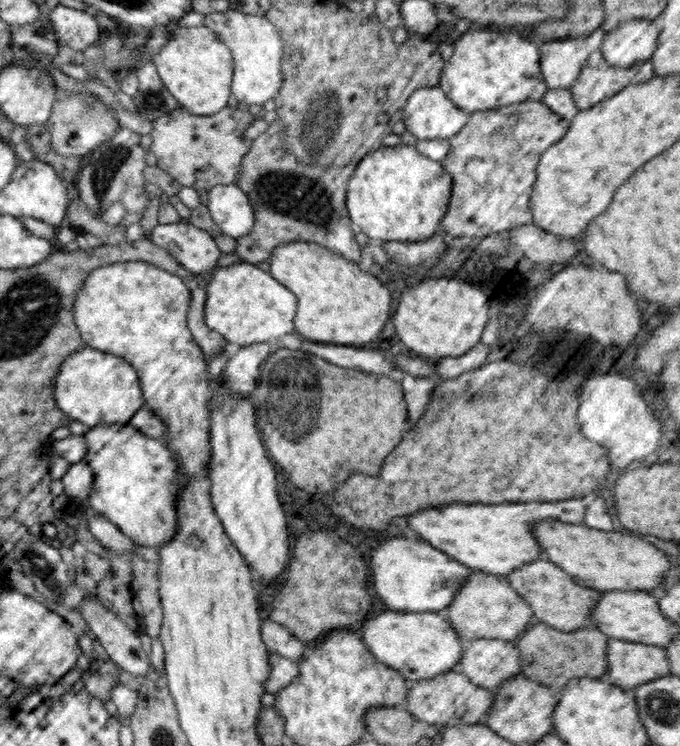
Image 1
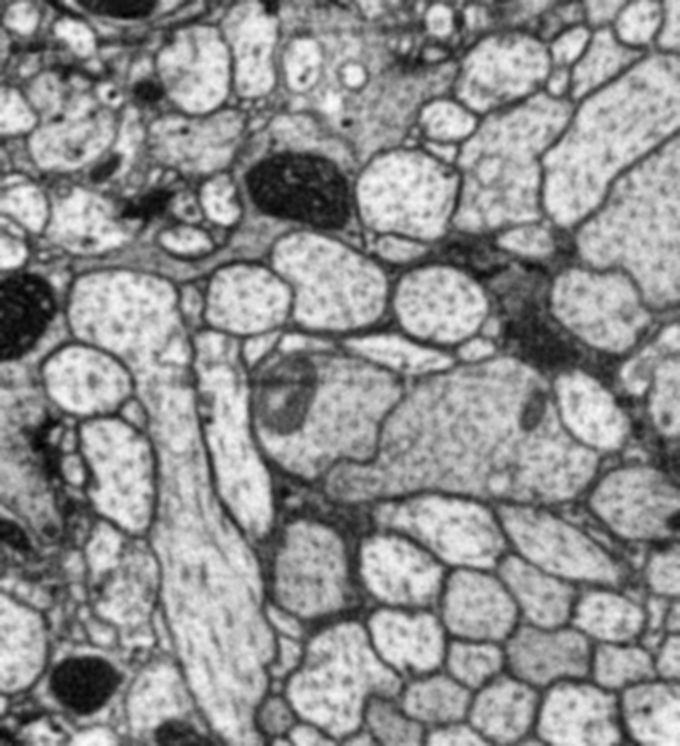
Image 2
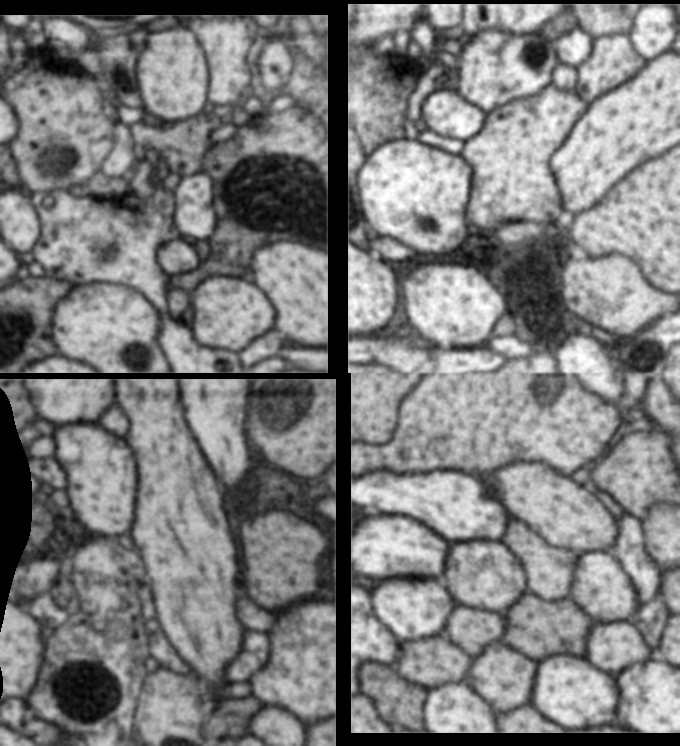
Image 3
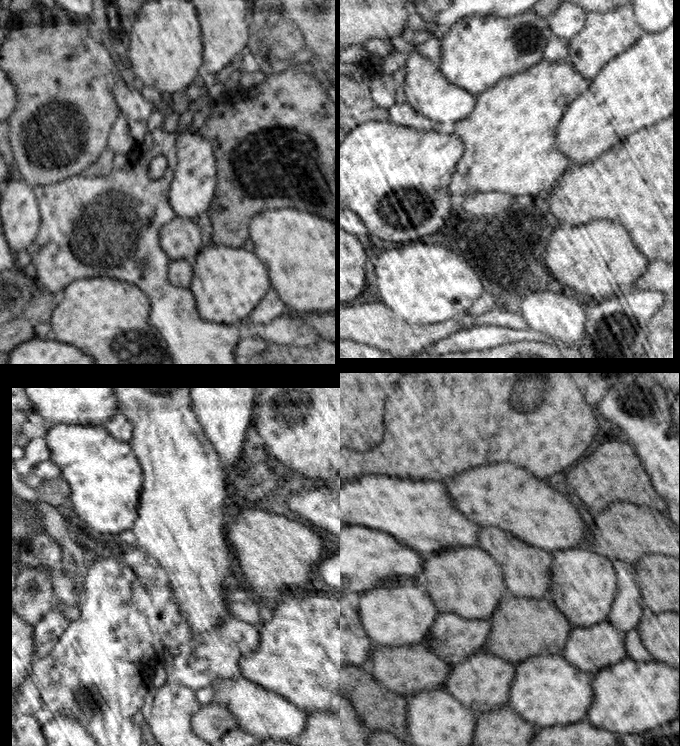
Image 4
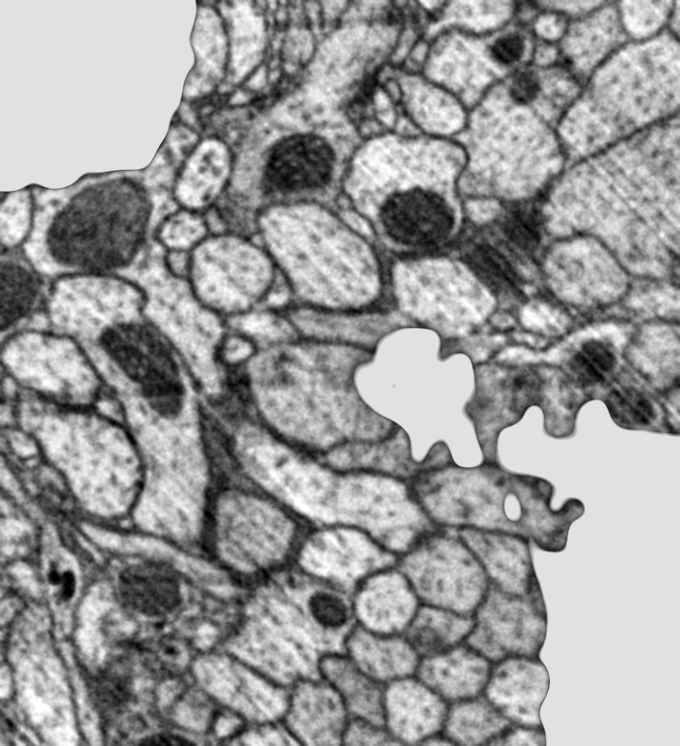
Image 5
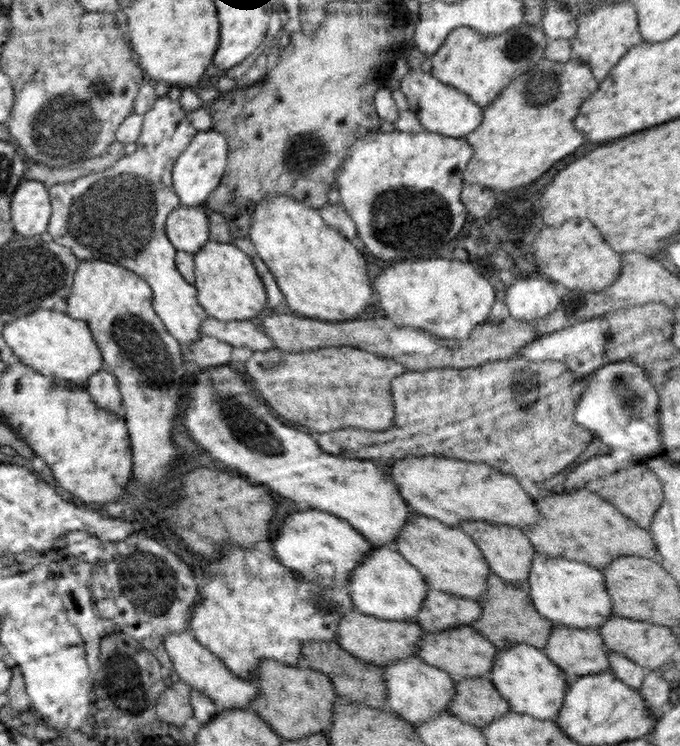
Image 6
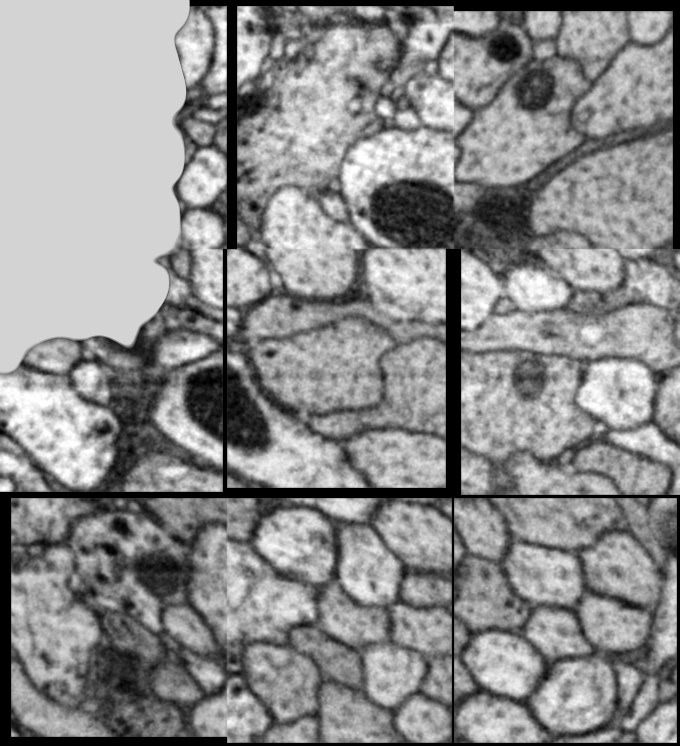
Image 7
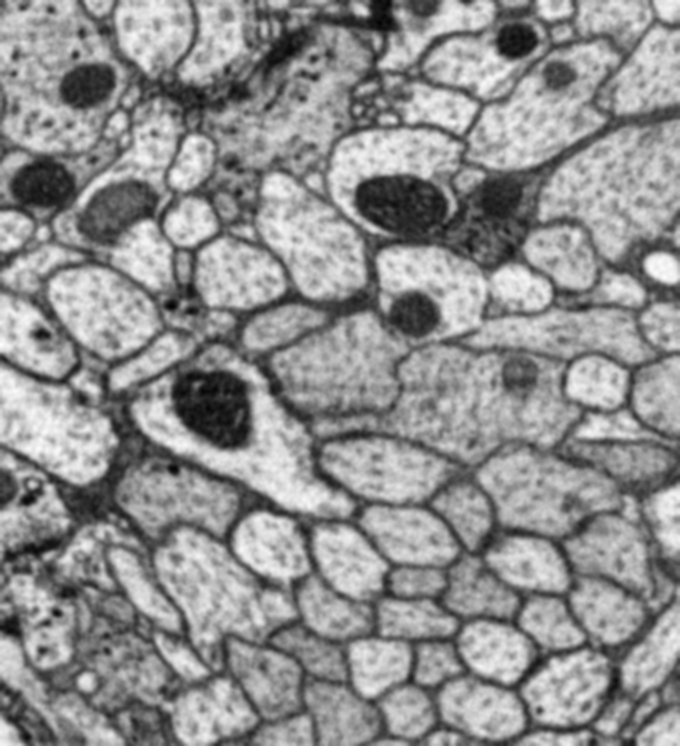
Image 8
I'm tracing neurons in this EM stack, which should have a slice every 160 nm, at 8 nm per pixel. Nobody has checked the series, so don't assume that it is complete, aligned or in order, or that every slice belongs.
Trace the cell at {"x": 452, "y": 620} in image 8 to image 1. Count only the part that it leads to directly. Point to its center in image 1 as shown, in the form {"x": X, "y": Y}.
{"x": 523, "y": 711}

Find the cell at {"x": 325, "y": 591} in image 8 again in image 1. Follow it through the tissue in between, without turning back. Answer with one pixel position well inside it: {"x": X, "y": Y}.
{"x": 448, "y": 700}

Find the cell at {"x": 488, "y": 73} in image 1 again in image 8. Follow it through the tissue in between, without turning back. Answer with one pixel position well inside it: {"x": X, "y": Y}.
{"x": 488, "y": 64}

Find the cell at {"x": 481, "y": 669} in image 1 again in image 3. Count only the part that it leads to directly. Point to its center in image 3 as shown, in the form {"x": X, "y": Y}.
{"x": 472, "y": 630}

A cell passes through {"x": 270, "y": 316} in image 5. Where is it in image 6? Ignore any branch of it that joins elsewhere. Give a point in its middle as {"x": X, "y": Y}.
{"x": 241, "y": 333}

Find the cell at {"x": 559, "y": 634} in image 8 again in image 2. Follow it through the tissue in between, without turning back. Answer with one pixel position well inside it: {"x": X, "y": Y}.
{"x": 615, "y": 666}

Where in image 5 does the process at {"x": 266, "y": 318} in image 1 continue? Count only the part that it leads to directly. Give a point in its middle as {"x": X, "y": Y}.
{"x": 232, "y": 276}

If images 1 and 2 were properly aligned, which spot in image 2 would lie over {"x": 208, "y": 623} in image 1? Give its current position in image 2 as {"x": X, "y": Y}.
{"x": 222, "y": 618}

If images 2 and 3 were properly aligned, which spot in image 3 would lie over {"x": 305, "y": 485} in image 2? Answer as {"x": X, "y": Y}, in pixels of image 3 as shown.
{"x": 303, "y": 492}

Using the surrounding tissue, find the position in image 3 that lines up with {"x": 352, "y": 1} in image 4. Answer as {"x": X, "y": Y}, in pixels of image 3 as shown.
{"x": 371, "y": 18}

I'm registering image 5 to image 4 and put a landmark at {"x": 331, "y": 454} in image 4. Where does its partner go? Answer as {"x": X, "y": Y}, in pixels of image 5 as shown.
{"x": 324, "y": 441}

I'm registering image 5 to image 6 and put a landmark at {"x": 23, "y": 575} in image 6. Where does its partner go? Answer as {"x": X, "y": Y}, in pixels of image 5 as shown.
{"x": 18, "y": 580}

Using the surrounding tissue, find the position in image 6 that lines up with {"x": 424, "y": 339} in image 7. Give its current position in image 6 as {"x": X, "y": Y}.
{"x": 434, "y": 357}

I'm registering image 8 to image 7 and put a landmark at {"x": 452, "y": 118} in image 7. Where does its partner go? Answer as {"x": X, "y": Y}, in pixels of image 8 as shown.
{"x": 442, "y": 123}

